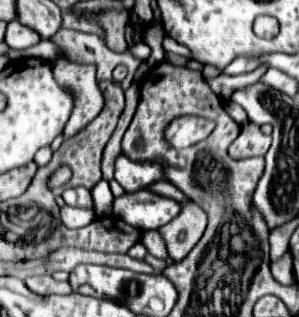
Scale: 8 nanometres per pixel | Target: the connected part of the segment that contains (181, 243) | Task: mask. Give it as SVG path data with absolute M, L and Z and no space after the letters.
M191 200L181 202L181 212L165 224L159 232L165 238L167 250L171 260L179 262L187 256L187 252L197 244L197 240L203 236L207 226L205 212Z

